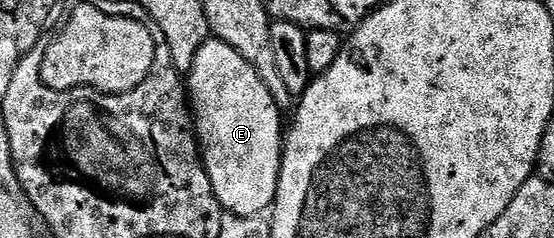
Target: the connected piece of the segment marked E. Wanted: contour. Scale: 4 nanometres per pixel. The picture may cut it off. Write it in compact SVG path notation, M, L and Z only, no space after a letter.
M211 37L201 45L197 57L193 61L189 74L185 79L185 86L189 92L189 106L193 112L193 126L195 138L199 140L199 149L203 157L203 167L207 170L209 181L213 185L213 193L217 201L223 206L224 212L232 215L262 215L274 204L277 185L279 184L279 171L283 164L283 144L285 142L285 119L281 116L281 109L273 101L269 89L261 81L261 77L247 62L237 54L232 47L225 45L220 39Z

